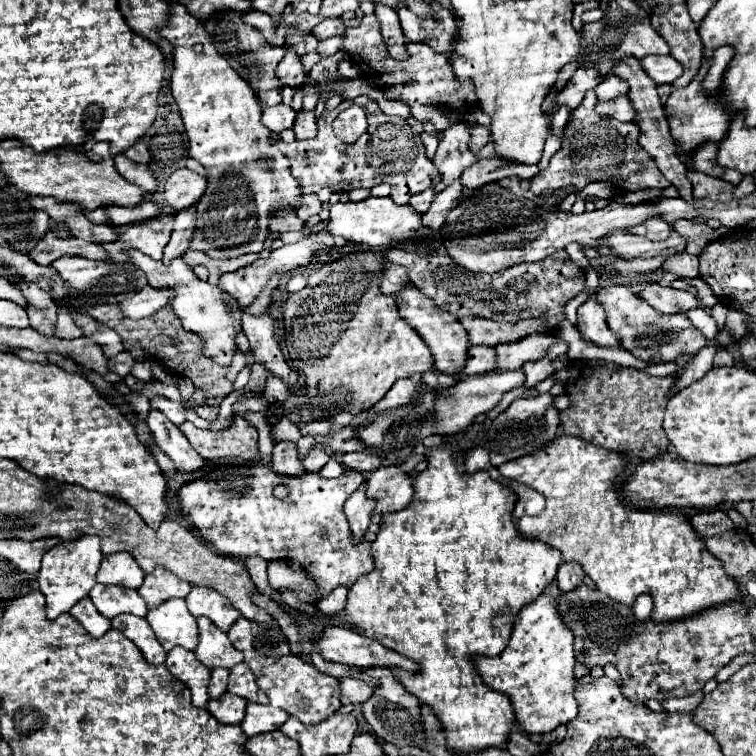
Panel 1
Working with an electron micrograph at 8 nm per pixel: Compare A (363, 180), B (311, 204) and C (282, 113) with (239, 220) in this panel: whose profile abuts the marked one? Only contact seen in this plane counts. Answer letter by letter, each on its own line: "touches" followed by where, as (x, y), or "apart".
A: touches (289, 166)
B: touches (299, 201)
C: touches (264, 123)

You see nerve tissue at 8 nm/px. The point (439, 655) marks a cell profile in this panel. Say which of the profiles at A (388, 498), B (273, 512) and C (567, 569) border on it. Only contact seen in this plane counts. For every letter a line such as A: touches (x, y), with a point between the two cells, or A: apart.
A: touches (410, 501)
B: touches (367, 573)
C: touches (557, 569)

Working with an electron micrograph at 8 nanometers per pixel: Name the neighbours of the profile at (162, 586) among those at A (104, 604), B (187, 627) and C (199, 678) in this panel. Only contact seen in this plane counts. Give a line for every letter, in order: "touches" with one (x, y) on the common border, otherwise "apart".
A: touches (142, 598)
B: touches (164, 601)
C: apart

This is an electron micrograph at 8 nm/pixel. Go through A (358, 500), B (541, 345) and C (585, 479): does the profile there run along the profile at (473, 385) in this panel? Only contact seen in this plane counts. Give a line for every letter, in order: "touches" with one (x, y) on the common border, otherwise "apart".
A: apart
B: touches (509, 369)
C: apart

